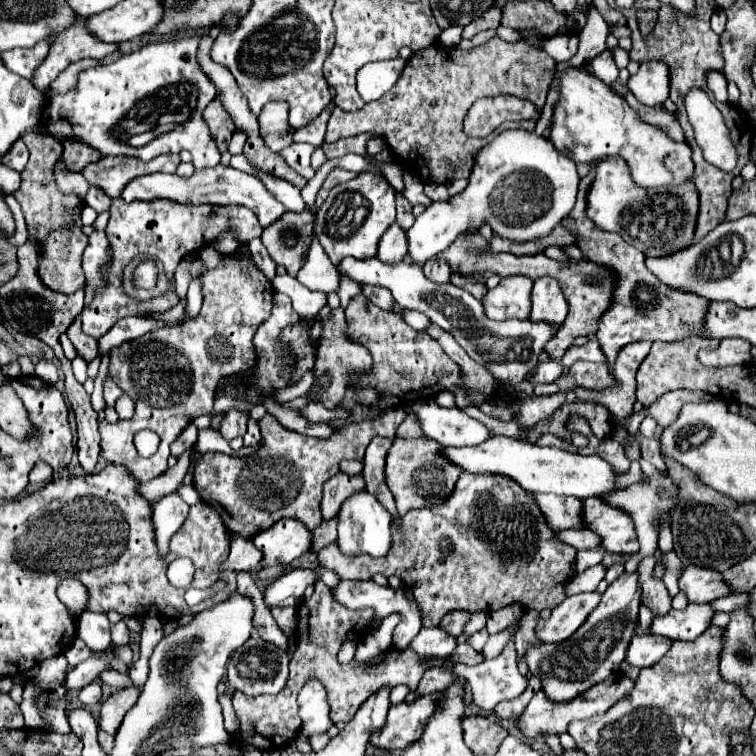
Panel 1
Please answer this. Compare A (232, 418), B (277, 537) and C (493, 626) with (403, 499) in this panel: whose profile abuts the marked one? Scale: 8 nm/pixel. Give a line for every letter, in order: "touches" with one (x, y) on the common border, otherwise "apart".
A: apart
B: apart
C: apart

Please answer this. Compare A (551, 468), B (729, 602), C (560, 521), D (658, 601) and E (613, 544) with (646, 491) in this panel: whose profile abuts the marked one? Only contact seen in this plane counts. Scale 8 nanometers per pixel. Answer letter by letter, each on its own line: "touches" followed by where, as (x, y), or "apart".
A: touches (606, 491)
B: apart
C: apart
D: touches (641, 560)
E: touches (628, 515)

